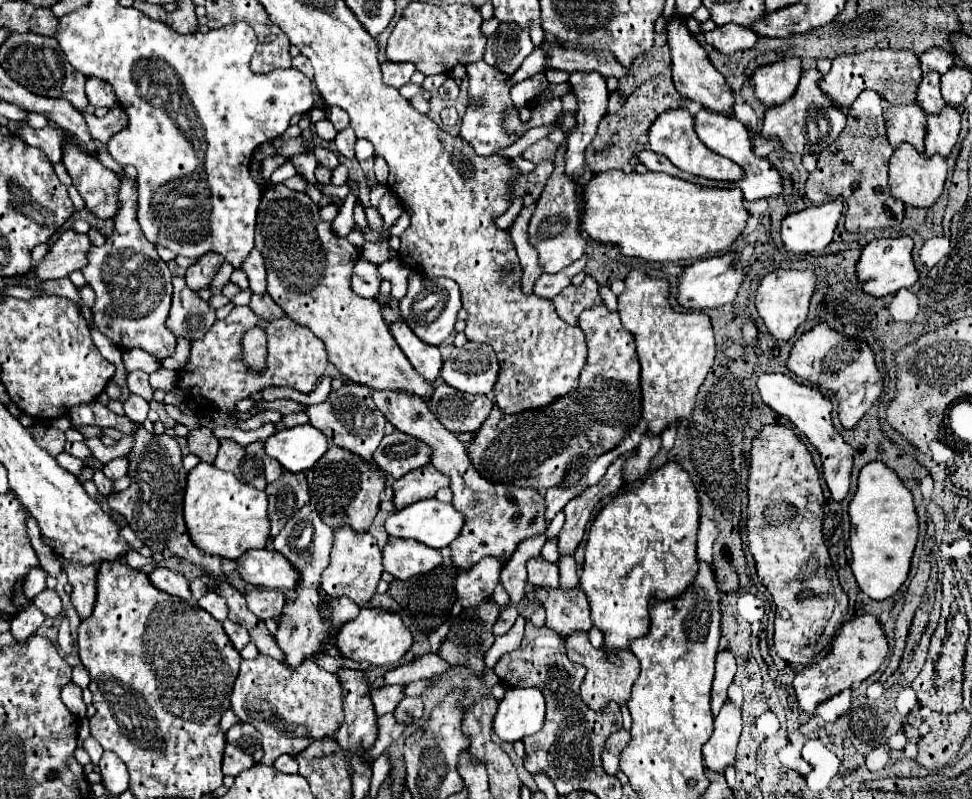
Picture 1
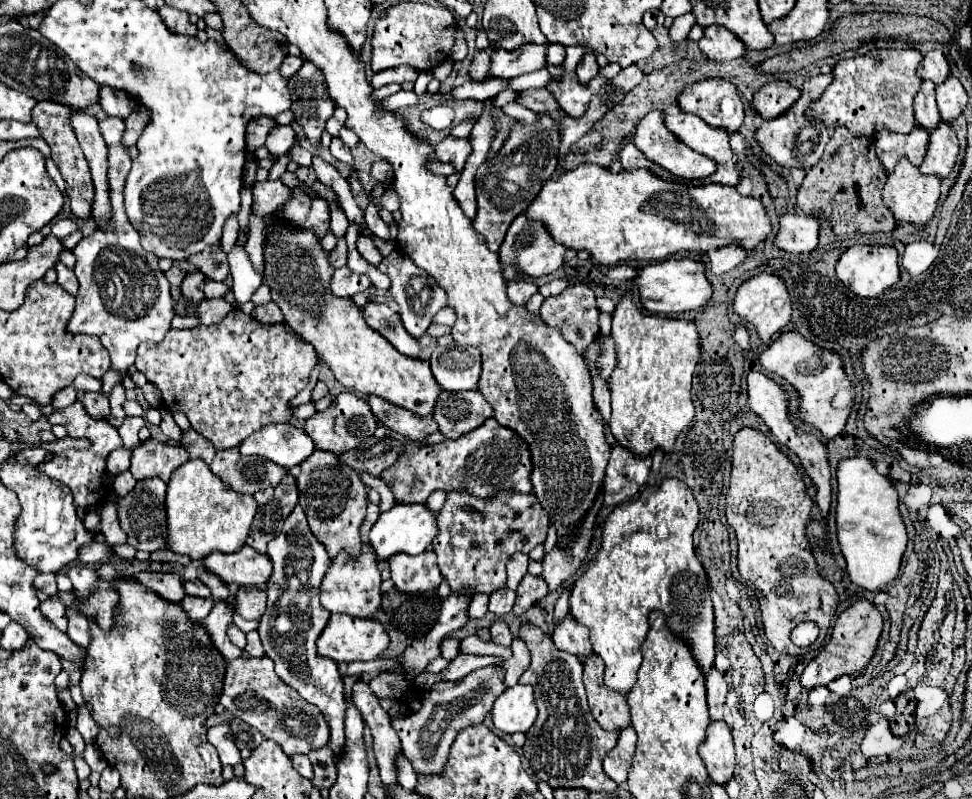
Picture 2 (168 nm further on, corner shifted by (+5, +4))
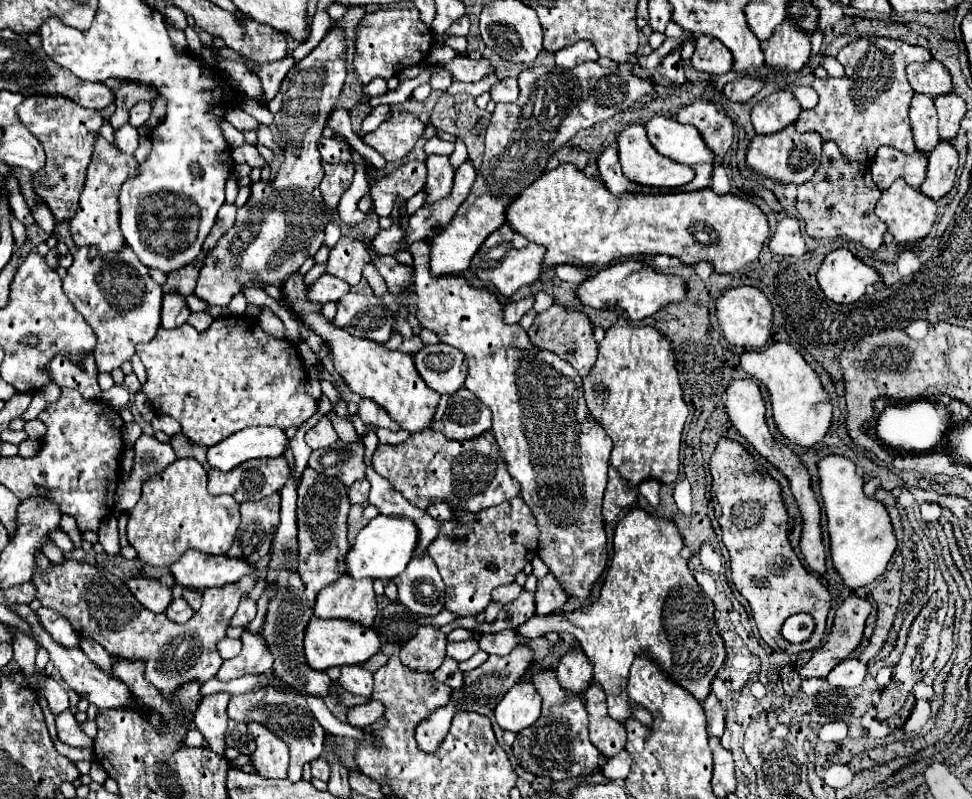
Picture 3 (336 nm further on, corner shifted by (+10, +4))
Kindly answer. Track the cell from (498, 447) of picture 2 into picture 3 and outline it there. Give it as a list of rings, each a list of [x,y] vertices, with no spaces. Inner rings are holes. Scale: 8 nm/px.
[[[434,429],[408,437],[400,445],[378,445],[372,455],[372,467],[414,507],[426,509],[434,501],[446,501],[450,507],[480,511],[500,505],[520,493],[520,483],[512,479],[492,433],[482,433],[472,441],[450,441]]]

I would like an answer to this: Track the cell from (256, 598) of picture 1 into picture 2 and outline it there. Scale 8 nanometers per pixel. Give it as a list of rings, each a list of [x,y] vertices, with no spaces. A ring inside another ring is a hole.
[[[239,589],[237,613],[243,619],[259,621],[261,615],[265,613],[265,591],[261,591],[261,589]]]

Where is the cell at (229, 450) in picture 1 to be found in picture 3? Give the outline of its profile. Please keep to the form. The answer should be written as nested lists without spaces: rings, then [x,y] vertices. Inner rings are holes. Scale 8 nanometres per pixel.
[[[284,457],[246,461],[240,469],[228,473],[208,471],[208,493],[222,495],[228,493],[236,497],[238,503],[260,501],[266,495],[280,491],[288,479],[288,463]]]

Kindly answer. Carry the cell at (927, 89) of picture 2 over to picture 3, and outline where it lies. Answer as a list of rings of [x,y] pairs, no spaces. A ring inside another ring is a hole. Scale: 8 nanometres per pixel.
[[[916,93],[910,103],[910,121],[912,133],[916,141],[916,149],[928,153],[936,147],[938,139],[938,117],[932,97],[924,97],[924,93]]]

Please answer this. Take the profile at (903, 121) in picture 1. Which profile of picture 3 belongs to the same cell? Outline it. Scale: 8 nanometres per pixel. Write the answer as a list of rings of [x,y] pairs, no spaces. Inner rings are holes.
[[[882,145],[882,149],[876,151],[876,157],[870,163],[870,171],[880,191],[888,189],[888,185],[892,185],[896,177],[904,177],[910,187],[918,189],[920,183],[924,181],[926,165],[928,161],[920,151],[914,151],[912,155],[908,155],[888,145]]]

